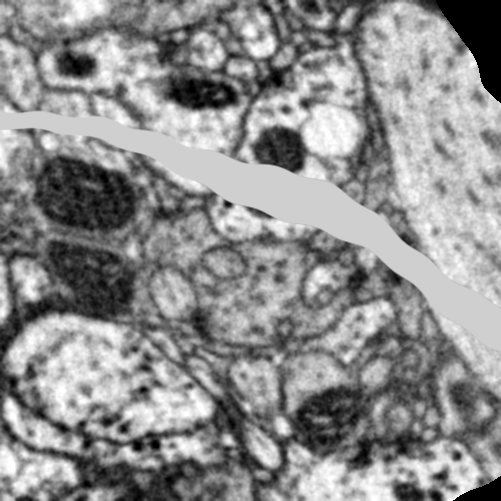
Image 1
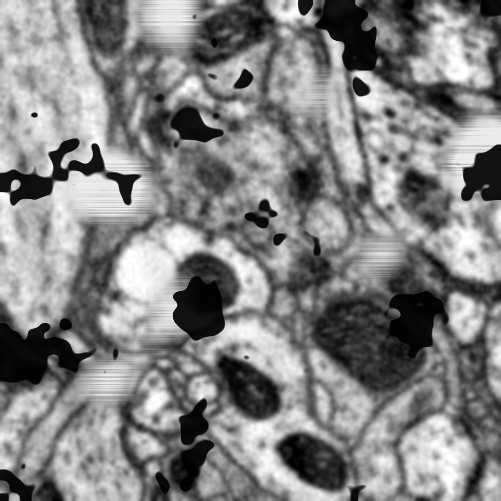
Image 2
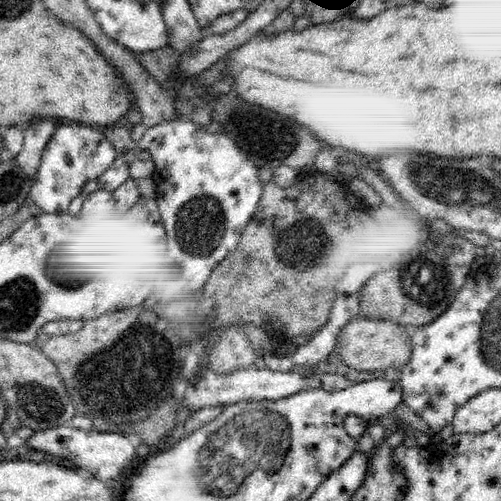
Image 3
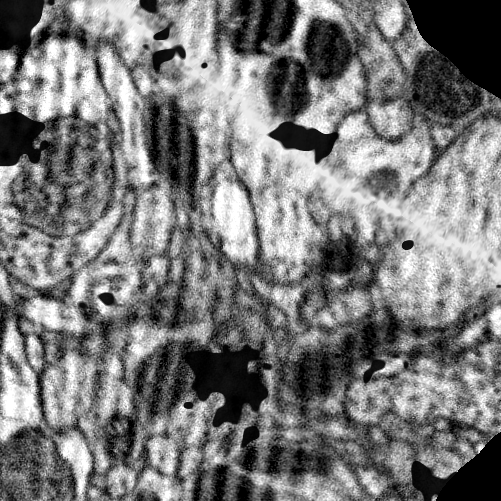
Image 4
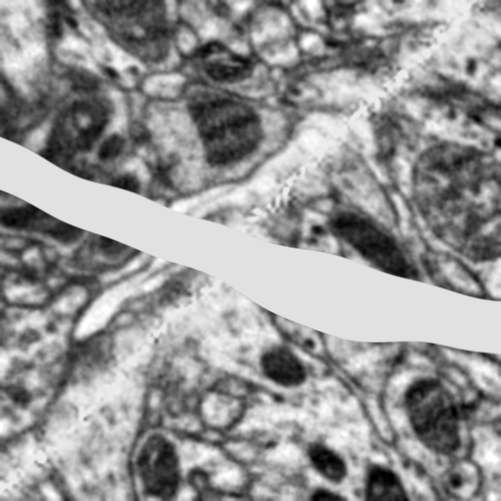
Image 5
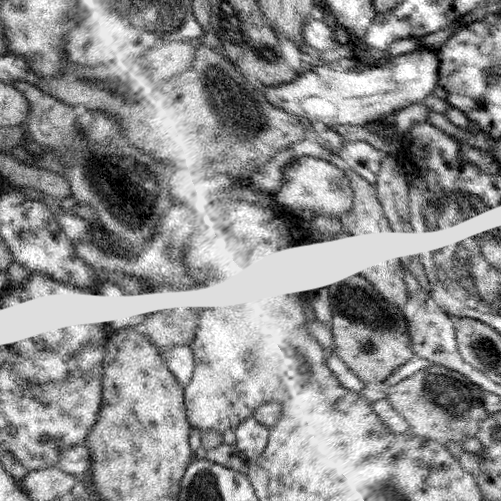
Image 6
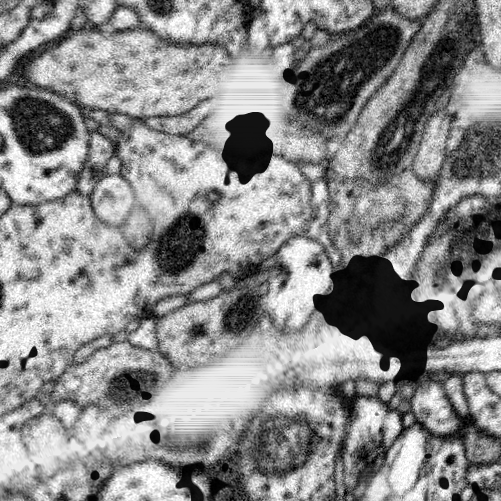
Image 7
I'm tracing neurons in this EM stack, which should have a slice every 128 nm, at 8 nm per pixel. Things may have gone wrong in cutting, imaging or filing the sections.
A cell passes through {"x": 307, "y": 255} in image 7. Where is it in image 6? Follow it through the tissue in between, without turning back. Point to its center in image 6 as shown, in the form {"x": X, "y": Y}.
{"x": 317, "y": 184}

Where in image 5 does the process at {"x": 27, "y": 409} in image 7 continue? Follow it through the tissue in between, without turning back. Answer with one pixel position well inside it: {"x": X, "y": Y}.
{"x": 498, "y": 450}

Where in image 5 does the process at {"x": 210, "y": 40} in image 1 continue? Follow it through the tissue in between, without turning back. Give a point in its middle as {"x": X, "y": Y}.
{"x": 222, "y": 411}

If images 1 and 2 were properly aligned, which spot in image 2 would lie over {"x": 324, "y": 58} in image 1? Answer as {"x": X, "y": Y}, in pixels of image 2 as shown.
{"x": 113, "y": 342}

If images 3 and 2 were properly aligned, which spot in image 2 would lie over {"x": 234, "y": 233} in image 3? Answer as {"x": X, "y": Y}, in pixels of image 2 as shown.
{"x": 215, "y": 244}

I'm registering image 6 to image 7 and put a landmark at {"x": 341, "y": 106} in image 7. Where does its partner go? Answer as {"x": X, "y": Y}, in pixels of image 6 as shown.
{"x": 122, "y": 169}

